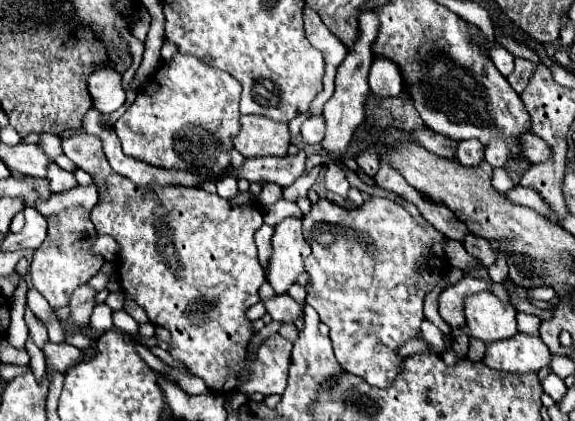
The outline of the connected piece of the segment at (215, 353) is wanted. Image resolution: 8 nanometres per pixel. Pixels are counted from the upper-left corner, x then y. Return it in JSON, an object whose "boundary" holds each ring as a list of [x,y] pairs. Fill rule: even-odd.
{"boundary":[[[73,135],[63,139],[63,153],[83,171],[87,171],[97,189],[99,203],[91,211],[91,221],[101,235],[111,235],[121,251],[118,255],[118,271],[121,287],[129,293],[145,311],[153,325],[161,325],[171,333],[169,353],[181,361],[193,375],[201,377],[211,391],[243,391],[251,393],[283,393],[287,387],[287,369],[291,363],[293,343],[279,337],[269,337],[257,351],[257,359],[251,363],[251,379],[239,385],[237,375],[245,367],[247,343],[253,337],[251,323],[245,319],[247,307],[259,303],[259,287],[265,283],[265,269],[257,259],[257,245],[253,241],[255,231],[263,225],[263,213],[257,205],[231,207],[227,199],[213,195],[197,187],[137,187],[129,179],[113,173],[109,167],[101,141],[93,135]]]}

